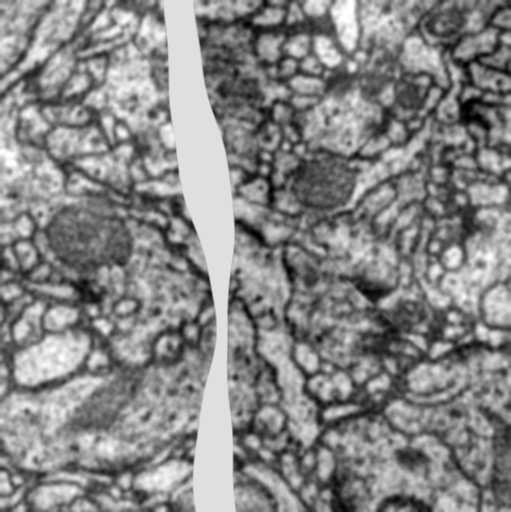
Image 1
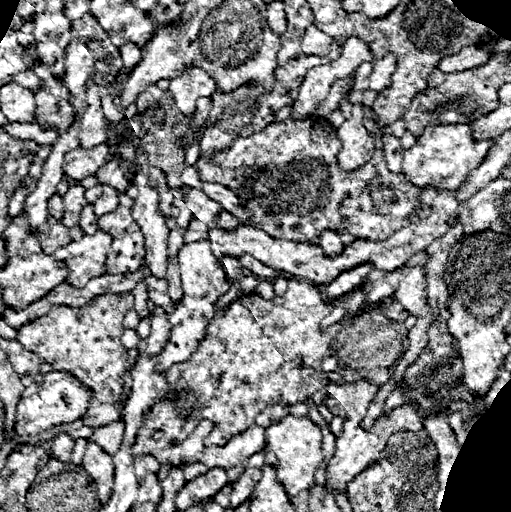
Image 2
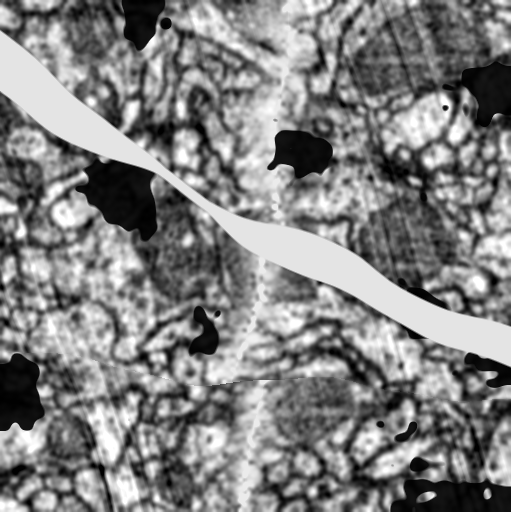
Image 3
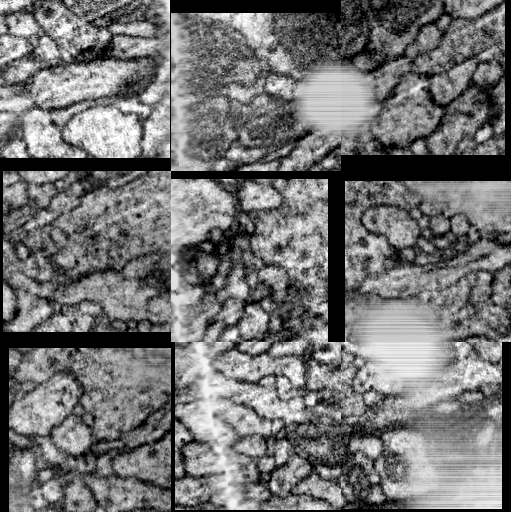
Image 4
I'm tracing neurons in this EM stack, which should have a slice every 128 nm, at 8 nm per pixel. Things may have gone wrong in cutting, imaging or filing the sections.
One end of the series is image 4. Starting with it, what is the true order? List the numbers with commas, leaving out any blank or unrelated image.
4, 2, 3, 1

